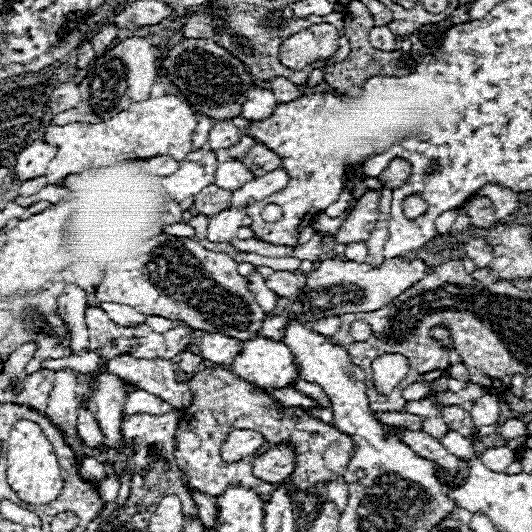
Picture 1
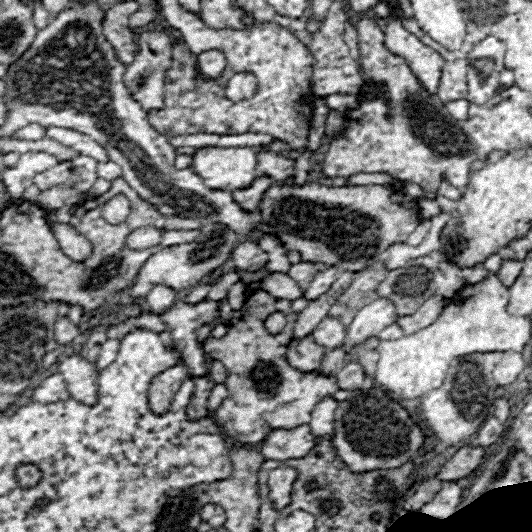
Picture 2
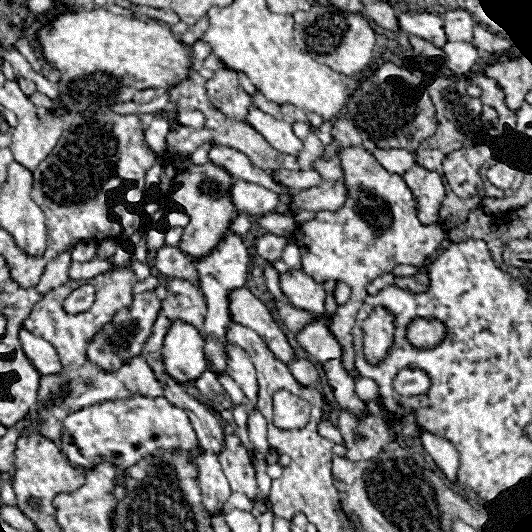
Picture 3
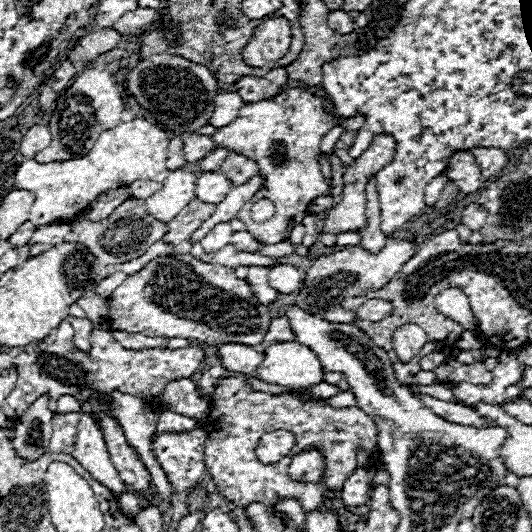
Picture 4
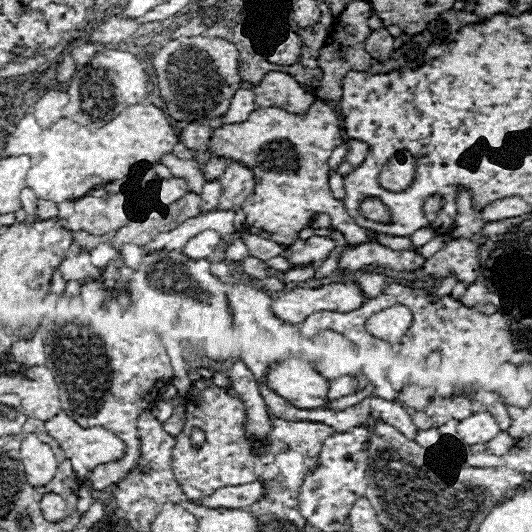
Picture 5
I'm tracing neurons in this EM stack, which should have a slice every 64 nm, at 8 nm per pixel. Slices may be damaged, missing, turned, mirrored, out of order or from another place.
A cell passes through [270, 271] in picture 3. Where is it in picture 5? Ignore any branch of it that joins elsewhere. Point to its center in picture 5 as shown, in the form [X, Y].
[304, 274]

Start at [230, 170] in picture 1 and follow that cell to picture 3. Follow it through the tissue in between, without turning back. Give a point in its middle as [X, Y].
[295, 182]

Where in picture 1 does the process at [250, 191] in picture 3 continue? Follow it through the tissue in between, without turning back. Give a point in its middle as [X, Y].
[222, 228]

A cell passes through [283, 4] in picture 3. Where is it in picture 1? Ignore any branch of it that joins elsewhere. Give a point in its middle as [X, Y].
[66, 97]

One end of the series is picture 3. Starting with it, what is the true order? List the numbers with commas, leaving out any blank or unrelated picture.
3, 5, 2, 4, 1

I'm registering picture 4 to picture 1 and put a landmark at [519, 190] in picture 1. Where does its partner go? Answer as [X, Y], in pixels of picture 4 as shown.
[500, 144]

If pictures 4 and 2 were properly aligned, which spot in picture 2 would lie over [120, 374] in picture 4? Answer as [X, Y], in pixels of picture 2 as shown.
[402, 145]

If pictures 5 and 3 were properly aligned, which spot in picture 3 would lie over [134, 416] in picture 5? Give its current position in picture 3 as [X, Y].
[71, 234]

